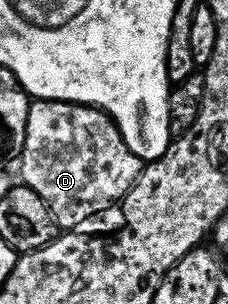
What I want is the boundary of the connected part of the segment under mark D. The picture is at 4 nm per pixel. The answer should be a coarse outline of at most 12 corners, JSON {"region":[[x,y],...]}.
{"region":[[32,106],[18,179],[59,230],[122,201],[144,161],[90,106]]}

